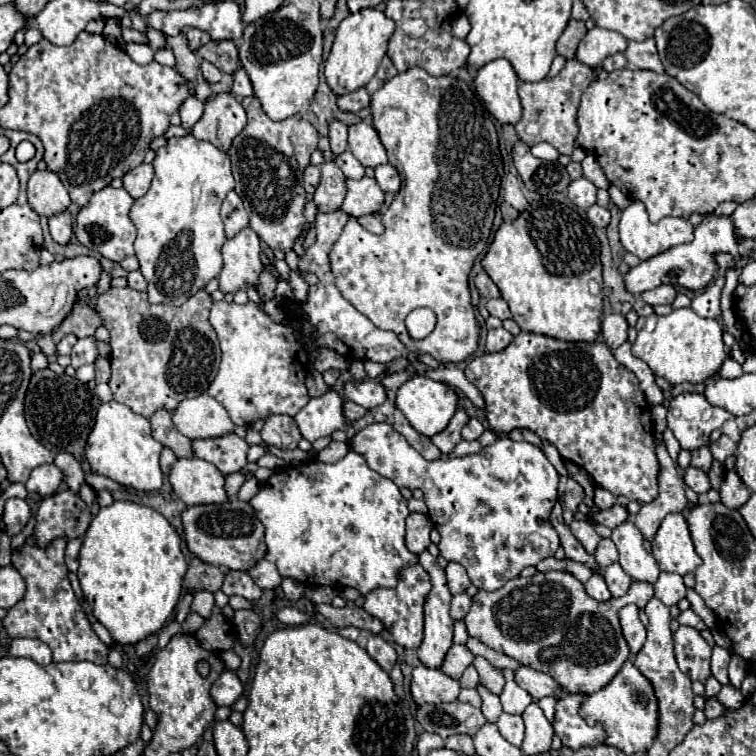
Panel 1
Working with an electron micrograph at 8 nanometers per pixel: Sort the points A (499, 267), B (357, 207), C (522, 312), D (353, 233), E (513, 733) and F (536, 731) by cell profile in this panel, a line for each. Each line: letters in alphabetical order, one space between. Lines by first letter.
A C
B
D
E
F

